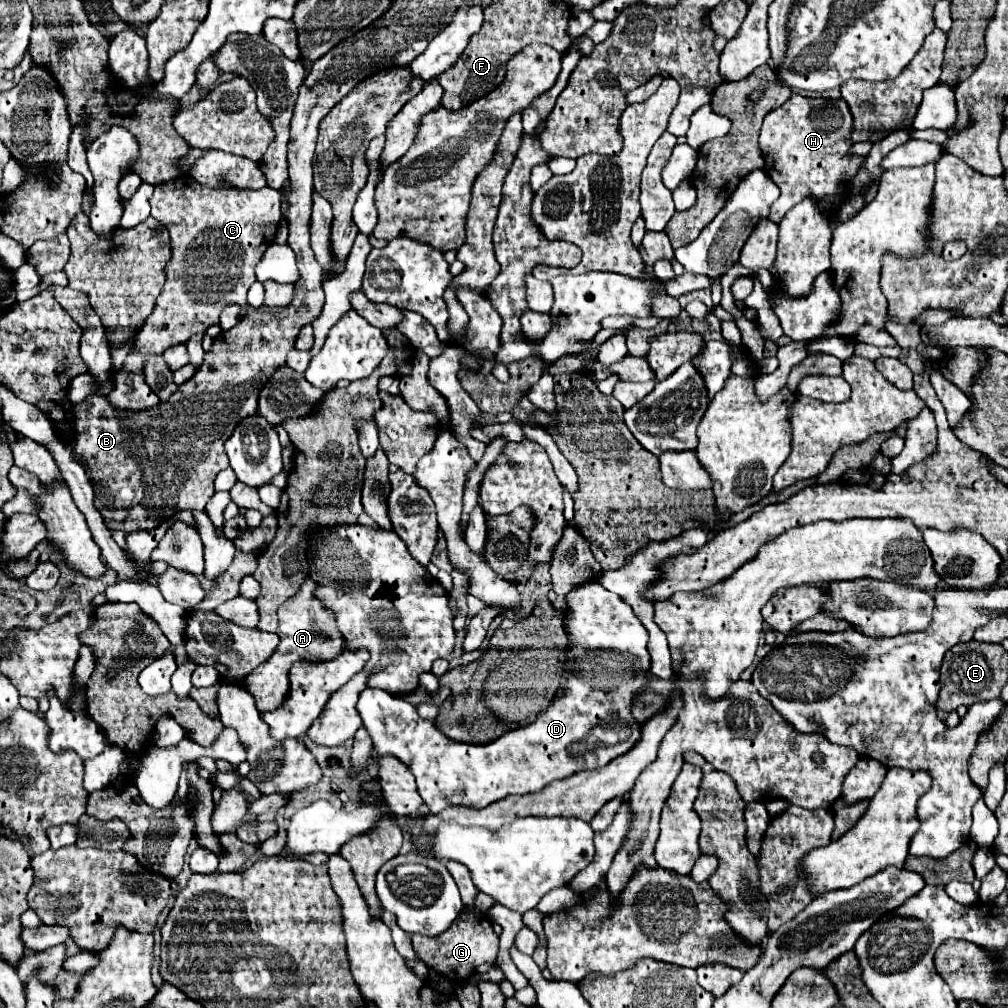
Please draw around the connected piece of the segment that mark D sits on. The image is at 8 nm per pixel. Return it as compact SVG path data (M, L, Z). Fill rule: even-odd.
M571 671L561 681L561 693L563 693L561 699L551 703L533 723L529 723L521 729L509 731L509 733L501 735L499 739L485 743L485 745L459 743L459 741L449 739L435 727L435 721L421 719L415 705L401 701L397 697L391 697L387 691L380 688L365 688L365 691L362 691L359 696L357 707L361 713L363 725L375 743L373 745L375 753L391 753L401 763L405 763L409 767L409 771L415 775L417 789L419 789L423 803L429 807L429 811L433 815L437 815L441 809L445 809L449 805L485 807L485 805L489 805L497 799L503 799L507 795L535 793L551 781L571 777L577 771L591 771L591 769L603 767L609 761L613 761L615 757L621 757L623 753L633 749L635 743L641 739L641 735L639 735L641 725L633 719L631 709L623 707L623 703L631 705L635 699L635 693L643 693L645 687L647 687L647 679L643 679L643 675L639 675L639 679L635 679L635 683L619 683L619 687L615 687L615 691L597 691L597 687L591 687L591 683L587 683L587 679L583 679L583 675L579 675L579 671ZM593 693L599 693L599 695L621 693L621 695L593 701Z

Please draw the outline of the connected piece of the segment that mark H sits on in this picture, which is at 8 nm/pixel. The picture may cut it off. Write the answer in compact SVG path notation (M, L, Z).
M797 93L791 95L791 99L783 105L771 111L761 127L759 135L759 149L765 159L765 171L773 179L773 183L779 187L781 195L779 199L769 207L767 219L773 223L781 223L783 215L801 203L805 197L811 197L815 203L827 201L829 203L829 215L833 217L841 205L849 199L851 195L851 181L855 179L859 167L863 165L865 157L861 155L849 155L853 143L849 141L849 133L853 129L853 115L843 99L811 99L811 97L801 97Z

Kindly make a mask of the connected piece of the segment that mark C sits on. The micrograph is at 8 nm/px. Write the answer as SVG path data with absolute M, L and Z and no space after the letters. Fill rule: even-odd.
M181 175L171 183L155 185L155 191L149 199L151 215L169 229L171 237L171 261L165 269L169 269L169 287L159 293L153 313L145 319L141 331L137 333L135 349L127 355L123 368L114 376L115 391L107 395L113 407L119 409L149 409L159 403L159 397L143 383L141 371L143 362L151 355L162 355L169 347L186 343L193 333L205 333L211 325L219 325L219 315L225 305L239 305L241 319L247 315L247 291L255 283L255 263L259 263L259 255L275 241L275 233L281 221L281 193L263 187L263 189L235 189L229 185L209 187L201 185L191 175Z

